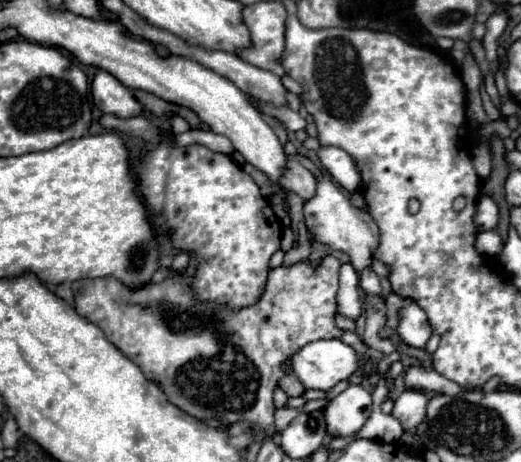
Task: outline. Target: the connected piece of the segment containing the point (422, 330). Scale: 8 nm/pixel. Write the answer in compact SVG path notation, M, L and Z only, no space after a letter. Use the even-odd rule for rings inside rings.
M410 301L400 309L398 335L406 345L418 349L422 349L430 339L430 323L426 313L418 307L418 303Z

